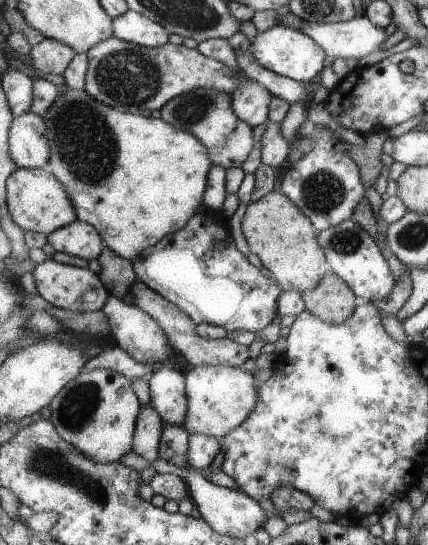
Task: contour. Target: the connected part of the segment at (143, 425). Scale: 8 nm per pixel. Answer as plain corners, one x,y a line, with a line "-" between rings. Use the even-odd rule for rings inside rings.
150,404
143,405
139,412
133,450
148,461
160,456
160,443
164,430
161,414

